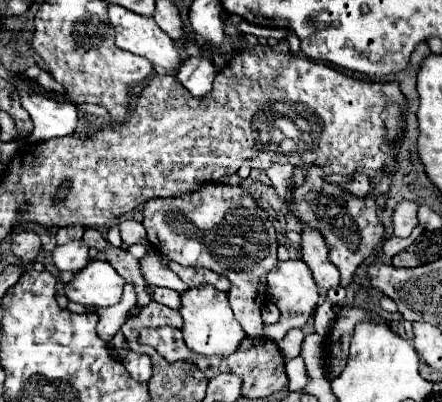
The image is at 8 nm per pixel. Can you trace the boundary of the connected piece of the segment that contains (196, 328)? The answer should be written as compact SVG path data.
M191 287L183 291L181 295L181 307L179 313L183 317L183 337L191 351L203 353L203 355L231 355L241 339L245 337L245 331L239 327L239 323L233 317L233 311L229 307L227 293L215 291L215 287Z

